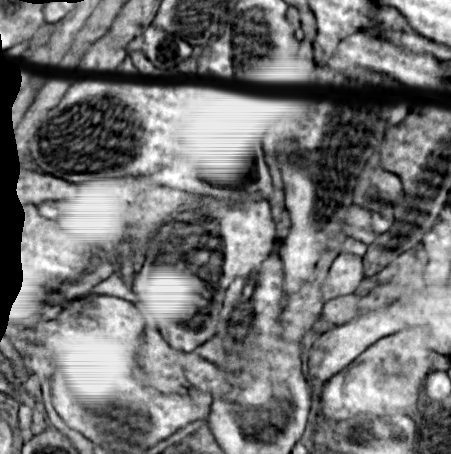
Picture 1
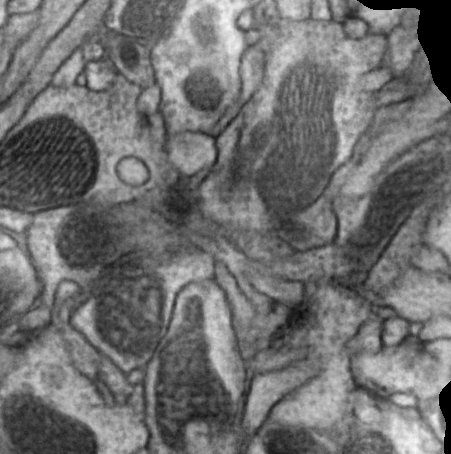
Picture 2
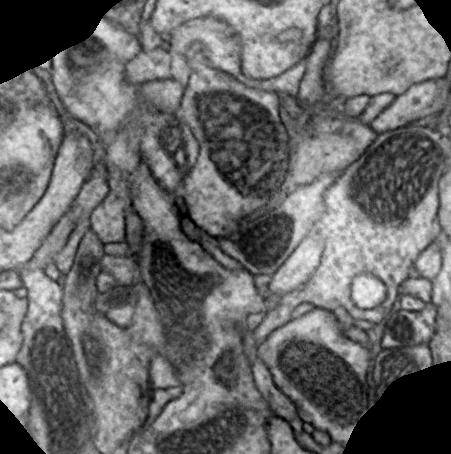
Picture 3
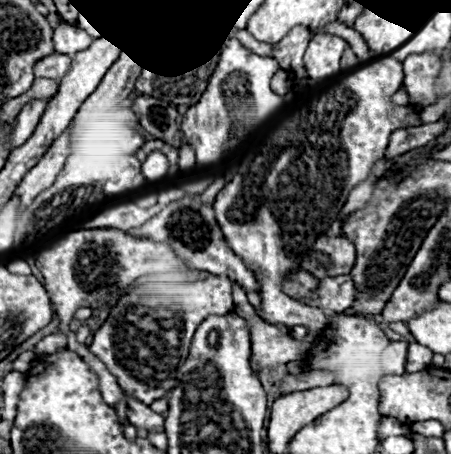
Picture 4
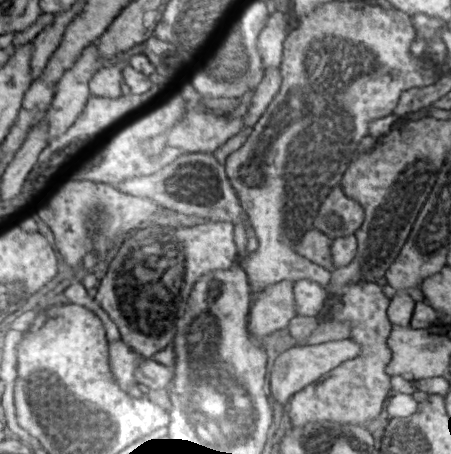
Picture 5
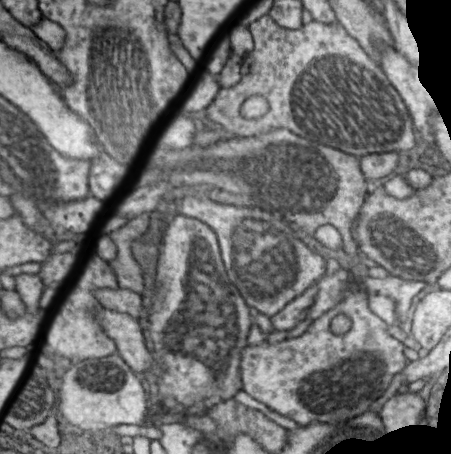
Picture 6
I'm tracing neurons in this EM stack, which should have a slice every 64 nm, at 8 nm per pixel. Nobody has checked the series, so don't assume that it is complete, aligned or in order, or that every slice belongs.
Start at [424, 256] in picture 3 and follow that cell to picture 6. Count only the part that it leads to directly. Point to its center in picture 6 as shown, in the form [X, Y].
[312, 0]

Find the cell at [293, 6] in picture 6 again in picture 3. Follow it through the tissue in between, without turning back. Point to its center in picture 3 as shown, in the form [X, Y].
[419, 286]

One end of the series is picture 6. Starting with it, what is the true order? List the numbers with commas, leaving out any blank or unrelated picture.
6, 2, 4, 5, 1, 3

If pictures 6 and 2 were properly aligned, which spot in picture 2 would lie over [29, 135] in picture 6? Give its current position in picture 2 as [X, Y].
[390, 183]

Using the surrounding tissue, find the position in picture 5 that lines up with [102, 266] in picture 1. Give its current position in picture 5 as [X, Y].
[66, 273]

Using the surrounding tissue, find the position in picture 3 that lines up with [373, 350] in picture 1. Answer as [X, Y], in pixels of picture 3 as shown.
[42, 183]

